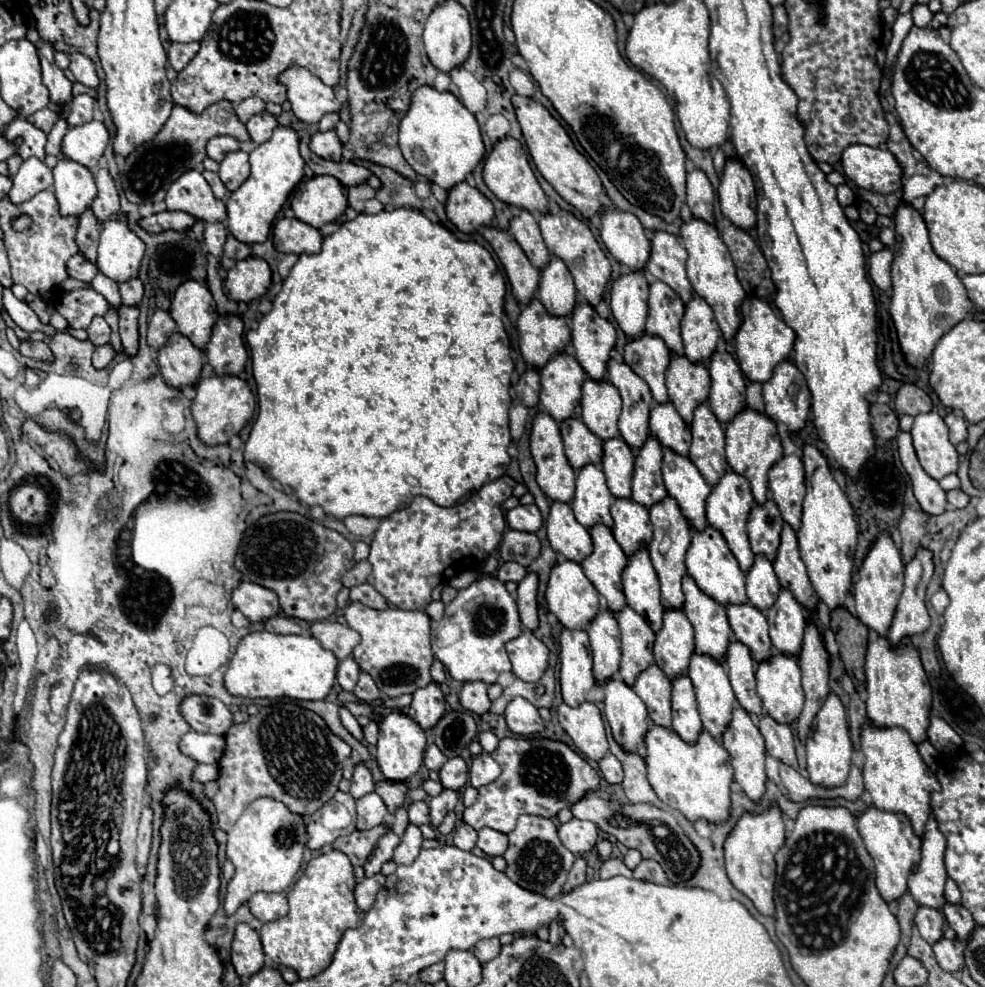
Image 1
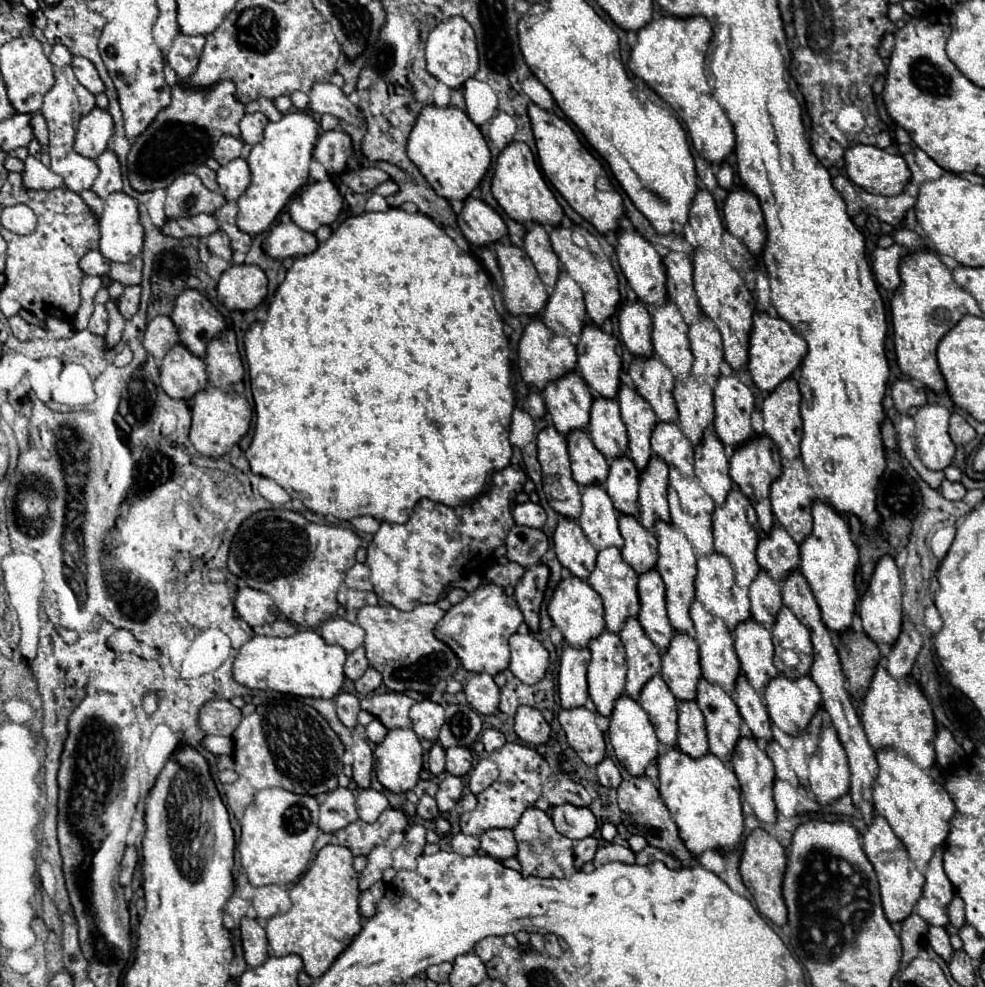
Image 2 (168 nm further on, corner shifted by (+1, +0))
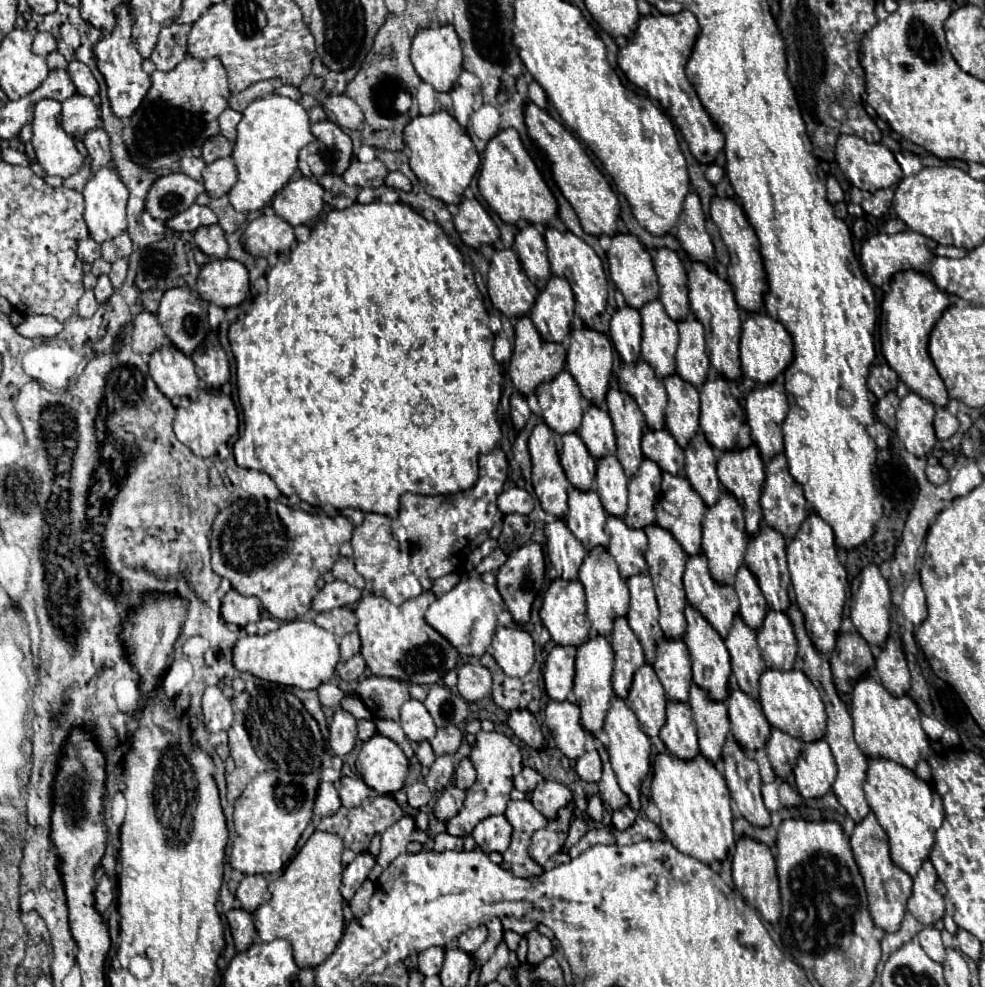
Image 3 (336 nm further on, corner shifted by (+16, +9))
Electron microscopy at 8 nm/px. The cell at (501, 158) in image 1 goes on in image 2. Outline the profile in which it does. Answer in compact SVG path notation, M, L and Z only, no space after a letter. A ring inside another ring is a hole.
M511 142L505 146L497 158L497 166L491 180L491 192L501 208L519 222L539 222L547 226L557 226L561 222L564 212L555 200L555 196L547 186L541 170L537 168L536 159L533 158L529 146L525 142Z

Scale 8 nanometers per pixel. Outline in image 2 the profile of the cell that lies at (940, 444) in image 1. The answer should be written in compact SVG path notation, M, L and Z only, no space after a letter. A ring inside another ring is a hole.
M925 404L915 414L917 446L921 462L929 470L943 470L953 462L957 448L947 434L949 416L949 410L939 404Z

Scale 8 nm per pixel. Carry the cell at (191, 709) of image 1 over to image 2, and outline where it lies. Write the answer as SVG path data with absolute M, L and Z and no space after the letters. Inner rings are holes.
M209 700L199 710L199 726L205 734L231 736L243 714L229 700Z

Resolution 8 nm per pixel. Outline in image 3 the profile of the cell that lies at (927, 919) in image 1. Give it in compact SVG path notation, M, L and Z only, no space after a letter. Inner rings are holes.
M924 927L918 933L918 939L920 939L920 945L930 959L934 959L938 963L944 961L944 945L942 945L942 939L940 939L940 929Z

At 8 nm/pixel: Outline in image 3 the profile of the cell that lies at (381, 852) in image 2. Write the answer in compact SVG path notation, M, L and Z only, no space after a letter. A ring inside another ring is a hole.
M360 853L356 855L356 859L344 867L344 873L342 873L342 887L340 887L340 893L344 899L350 899L356 889L360 889L360 885L364 883L364 879L368 877L370 869L374 867L376 859L374 855L370 853Z

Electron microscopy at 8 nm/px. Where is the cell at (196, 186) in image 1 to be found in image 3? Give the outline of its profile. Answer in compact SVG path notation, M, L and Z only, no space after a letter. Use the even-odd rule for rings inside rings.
M168 173L156 179L146 197L146 211L160 221L186 211L196 197L204 191L200 181L190 179L184 173Z

